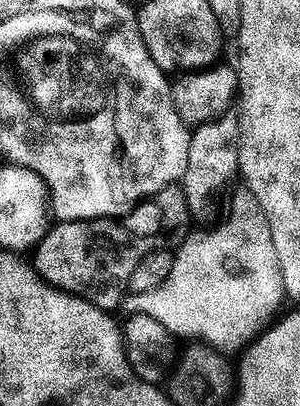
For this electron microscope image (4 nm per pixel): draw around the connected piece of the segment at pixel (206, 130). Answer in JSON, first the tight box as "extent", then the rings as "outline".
{"extent":[181,115,239,223],"outline":[[[224,115],[217,118],[217,120],[215,121],[210,121],[209,123],[205,123],[204,125],[194,126],[191,138],[189,139],[189,163],[185,163],[185,175],[183,176],[183,180],[181,182],[183,186],[183,193],[185,196],[187,196],[187,202],[189,203],[189,211],[191,212],[192,218],[194,218],[196,222],[199,222],[199,221],[211,221],[207,223],[218,222],[221,217],[221,214],[219,214],[219,204],[221,204],[222,201],[224,204],[225,198],[228,196],[229,190],[232,188],[232,186],[236,184],[236,182],[234,183],[234,181],[237,181],[238,177],[239,177],[239,119],[238,119],[238,116]]]}

